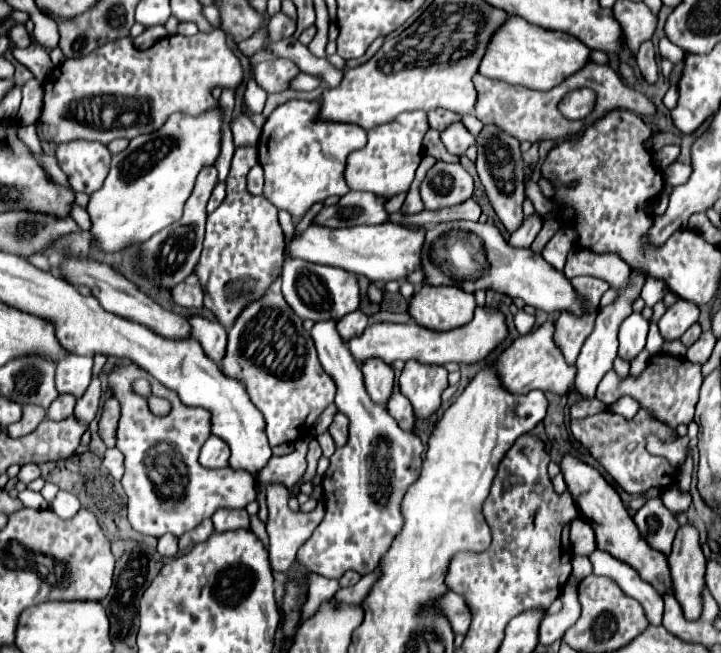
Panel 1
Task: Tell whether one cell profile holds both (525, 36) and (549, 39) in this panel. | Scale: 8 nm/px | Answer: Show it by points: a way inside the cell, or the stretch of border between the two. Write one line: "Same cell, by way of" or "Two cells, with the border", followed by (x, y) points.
Same cell, by way of (537, 36)

